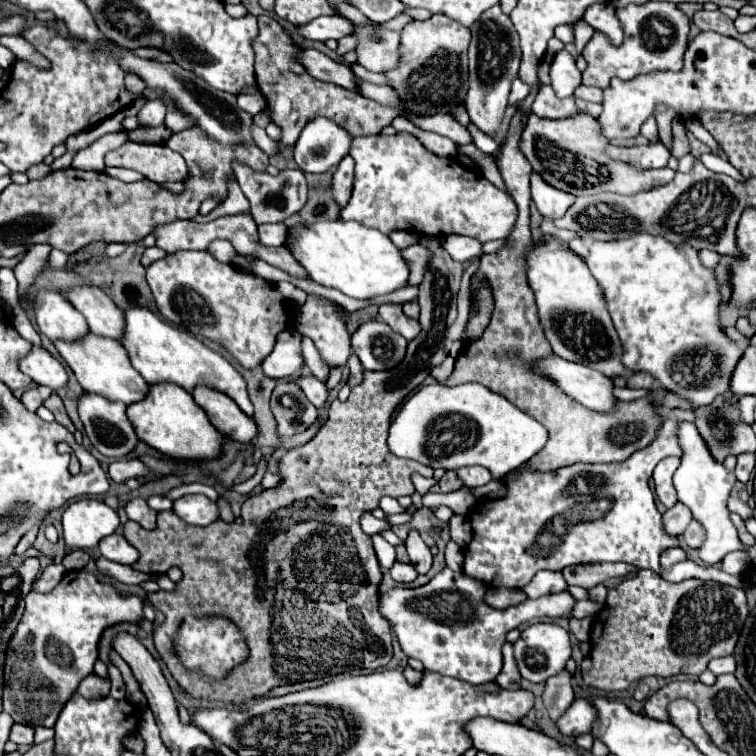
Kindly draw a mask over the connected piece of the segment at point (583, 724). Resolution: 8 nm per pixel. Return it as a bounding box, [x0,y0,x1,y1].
[556,699,596,737]

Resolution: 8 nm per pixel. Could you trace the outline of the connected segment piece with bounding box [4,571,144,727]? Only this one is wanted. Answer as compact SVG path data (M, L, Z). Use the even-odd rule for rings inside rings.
M88 571L64 573L62 581L48 593L28 593L24 617L8 647L4 711L20 725L54 727L80 681L94 673L102 633L118 623L142 623L142 607L140 595L122 595L112 583Z

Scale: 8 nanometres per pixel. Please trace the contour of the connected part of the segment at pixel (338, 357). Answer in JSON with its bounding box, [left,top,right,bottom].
[296,295,352,367]

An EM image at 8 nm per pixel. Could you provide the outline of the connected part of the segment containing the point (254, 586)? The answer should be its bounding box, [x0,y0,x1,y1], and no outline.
[124,235,462,705]

